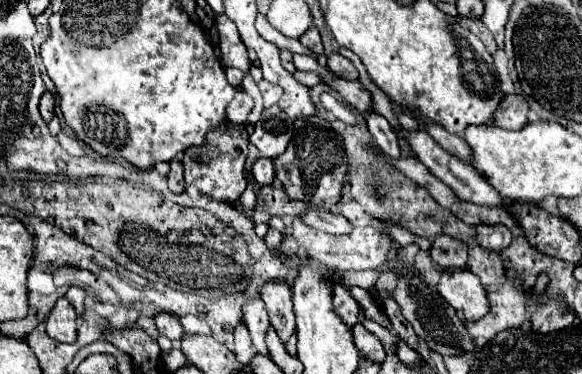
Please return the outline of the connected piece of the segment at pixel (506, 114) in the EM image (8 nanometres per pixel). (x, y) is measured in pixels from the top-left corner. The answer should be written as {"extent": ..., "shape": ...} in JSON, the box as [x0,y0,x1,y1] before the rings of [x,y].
{"extent":[493,95,529,129],"shape":[[[503,95],[493,113],[493,125],[501,129],[521,129],[527,123],[529,105],[521,95]]]}

